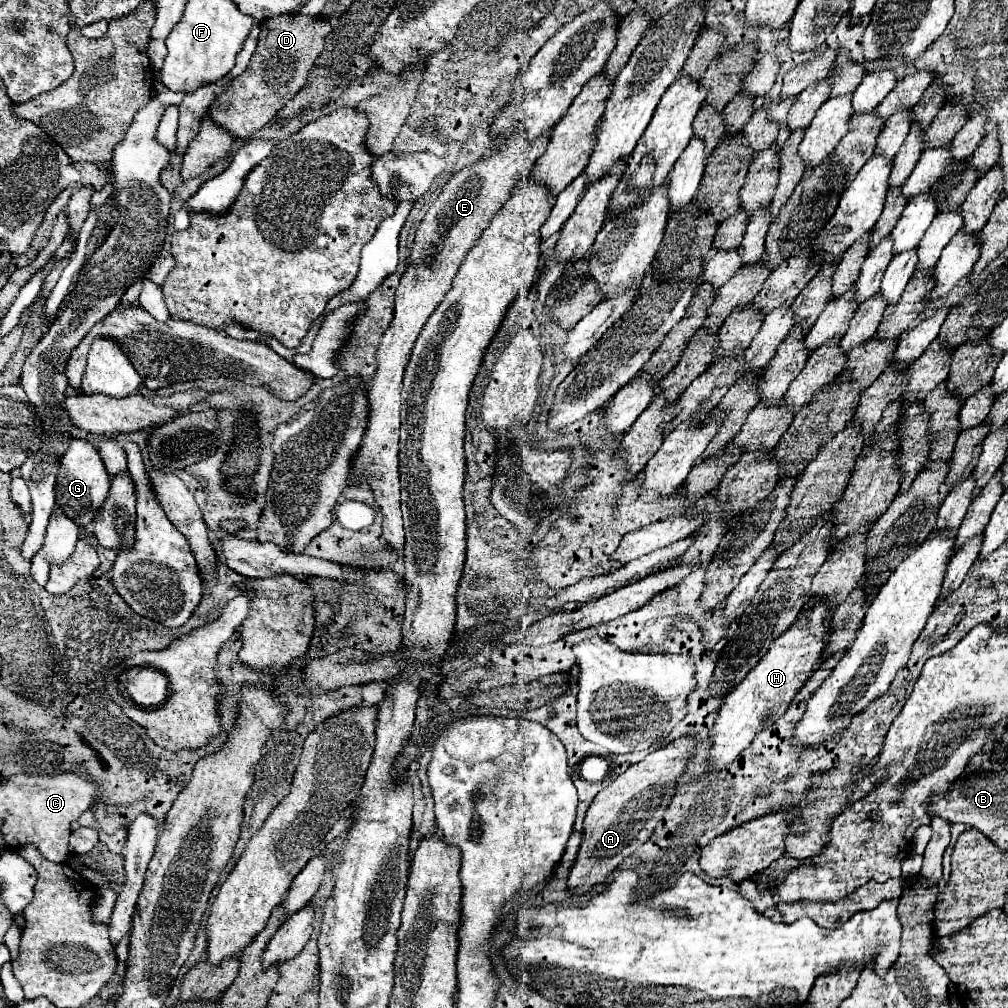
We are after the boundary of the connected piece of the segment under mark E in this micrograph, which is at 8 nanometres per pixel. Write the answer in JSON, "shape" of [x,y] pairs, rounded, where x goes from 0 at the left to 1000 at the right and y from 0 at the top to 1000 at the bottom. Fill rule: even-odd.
{"shape":[[[546,127],[544,131],[540,131],[538,135],[530,137],[530,139],[522,139],[518,133],[508,135],[506,139],[502,139],[500,143],[492,143],[488,145],[486,153],[480,155],[478,159],[460,165],[458,169],[450,171],[450,175],[440,183],[438,190],[427,200],[427,206],[421,214],[421,218],[417,220],[415,228],[413,228],[413,236],[411,236],[411,244],[409,244],[409,252],[407,252],[407,264],[403,266],[403,270],[397,276],[397,282],[393,284],[393,304],[391,304],[391,317],[385,325],[385,329],[379,333],[379,339],[373,347],[373,371],[369,375],[369,383],[365,385],[367,389],[363,389],[365,393],[365,423],[363,429],[359,433],[359,440],[355,444],[355,448],[351,450],[349,456],[349,468],[347,468],[347,476],[345,482],[355,482],[355,480],[365,480],[367,486],[371,488],[373,500],[377,502],[377,508],[381,510],[381,518],[379,518],[379,526],[381,526],[381,534],[399,550],[399,510],[397,510],[397,474],[395,474],[395,427],[397,427],[397,389],[399,389],[399,373],[407,355],[407,349],[411,345],[411,339],[419,327],[419,323],[423,321],[425,313],[431,310],[433,302],[438,298],[438,294],[446,288],[448,276],[452,274],[462,250],[470,244],[470,240],[474,238],[474,234],[478,232],[478,228],[486,222],[488,214],[498,206],[498,202],[506,196],[508,187],[512,185],[514,179],[522,177],[532,159],[540,153],[546,135],[548,135]]]}

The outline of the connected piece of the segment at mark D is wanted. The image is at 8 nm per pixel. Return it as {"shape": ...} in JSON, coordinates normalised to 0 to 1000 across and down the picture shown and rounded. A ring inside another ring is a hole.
{"shape":[[[280,14],[266,18],[258,24],[256,48],[244,67],[244,71],[232,77],[226,87],[208,103],[208,117],[224,127],[230,135],[246,137],[258,129],[290,99],[290,95],[304,83],[304,75],[312,65],[312,60],[321,50],[321,40],[329,26],[319,16]]]}

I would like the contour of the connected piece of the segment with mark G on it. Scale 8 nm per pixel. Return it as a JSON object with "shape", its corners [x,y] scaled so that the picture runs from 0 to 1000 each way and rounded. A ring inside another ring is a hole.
{"shape":[[[69,435],[67,444],[60,454],[56,470],[56,500],[65,512],[69,512],[77,522],[85,522],[95,512],[105,488],[109,486],[109,472],[97,452],[97,446],[89,440],[87,435]],[[99,478],[99,480],[97,480]]]}

